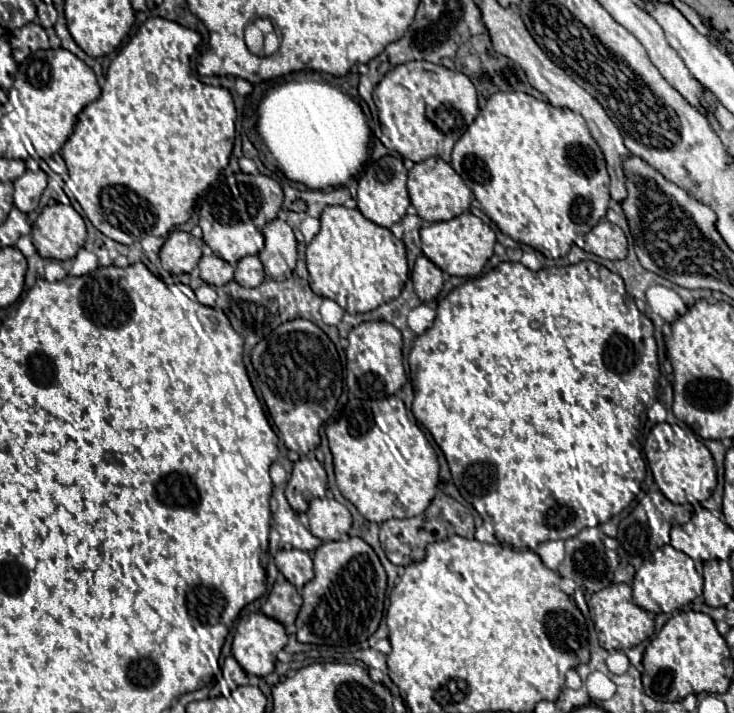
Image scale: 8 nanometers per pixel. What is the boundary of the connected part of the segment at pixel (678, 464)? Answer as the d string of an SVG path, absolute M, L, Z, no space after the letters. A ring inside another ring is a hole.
M667 422L655 424L648 435L643 454L647 456L649 468L661 492L675 504L699 504L707 500L717 484L717 470L711 452L703 442L689 429Z

